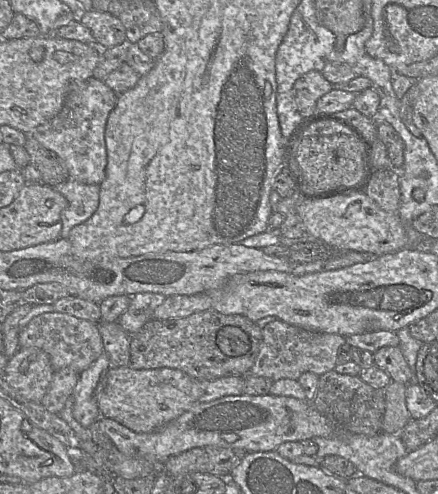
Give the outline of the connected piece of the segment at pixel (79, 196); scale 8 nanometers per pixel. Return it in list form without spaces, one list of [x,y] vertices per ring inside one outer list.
[[[72,179],[54,188],[67,200],[67,207],[61,213],[60,237],[67,239],[71,229],[88,220],[97,210],[100,198],[100,185],[84,184]]]

